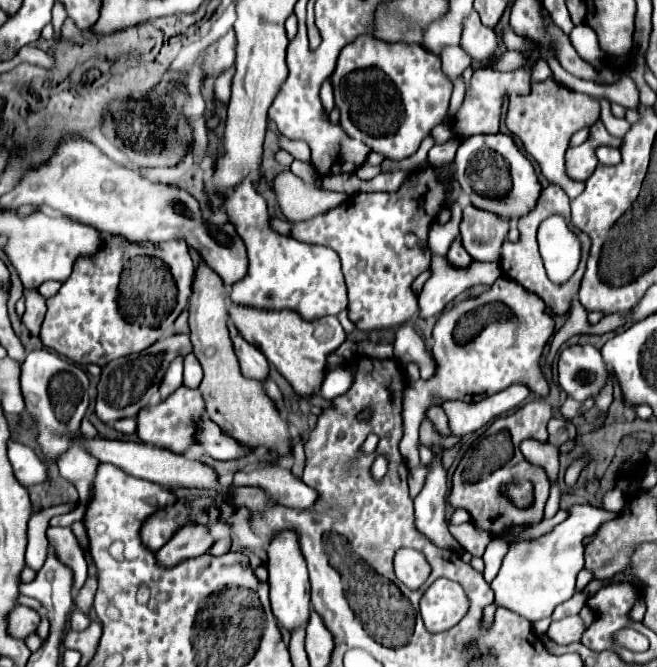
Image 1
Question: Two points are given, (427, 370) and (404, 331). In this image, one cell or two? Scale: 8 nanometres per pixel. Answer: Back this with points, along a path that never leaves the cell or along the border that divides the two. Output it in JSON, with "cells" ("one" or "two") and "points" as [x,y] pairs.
{"cells":"one","points":[[416,351]]}

